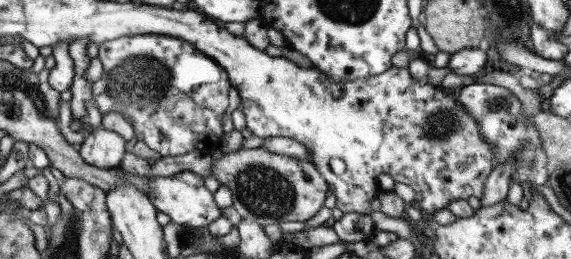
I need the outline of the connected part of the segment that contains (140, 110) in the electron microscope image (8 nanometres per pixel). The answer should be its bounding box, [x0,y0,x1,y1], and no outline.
[92,34,230,159]

